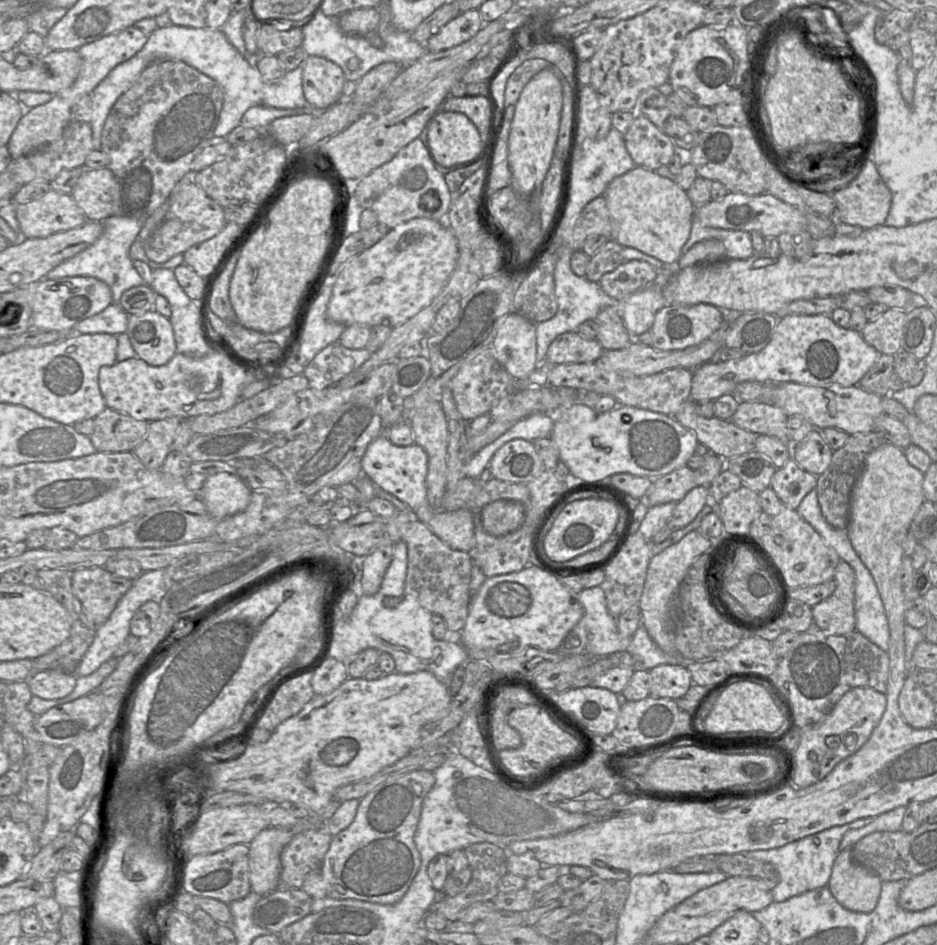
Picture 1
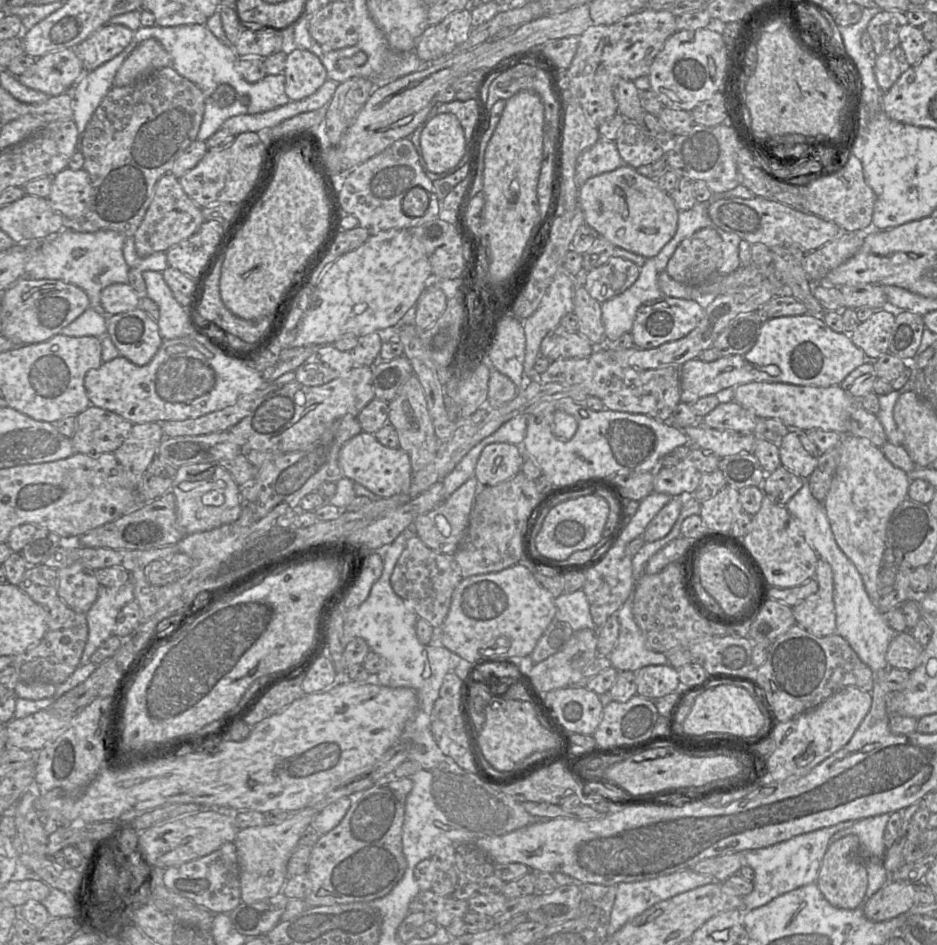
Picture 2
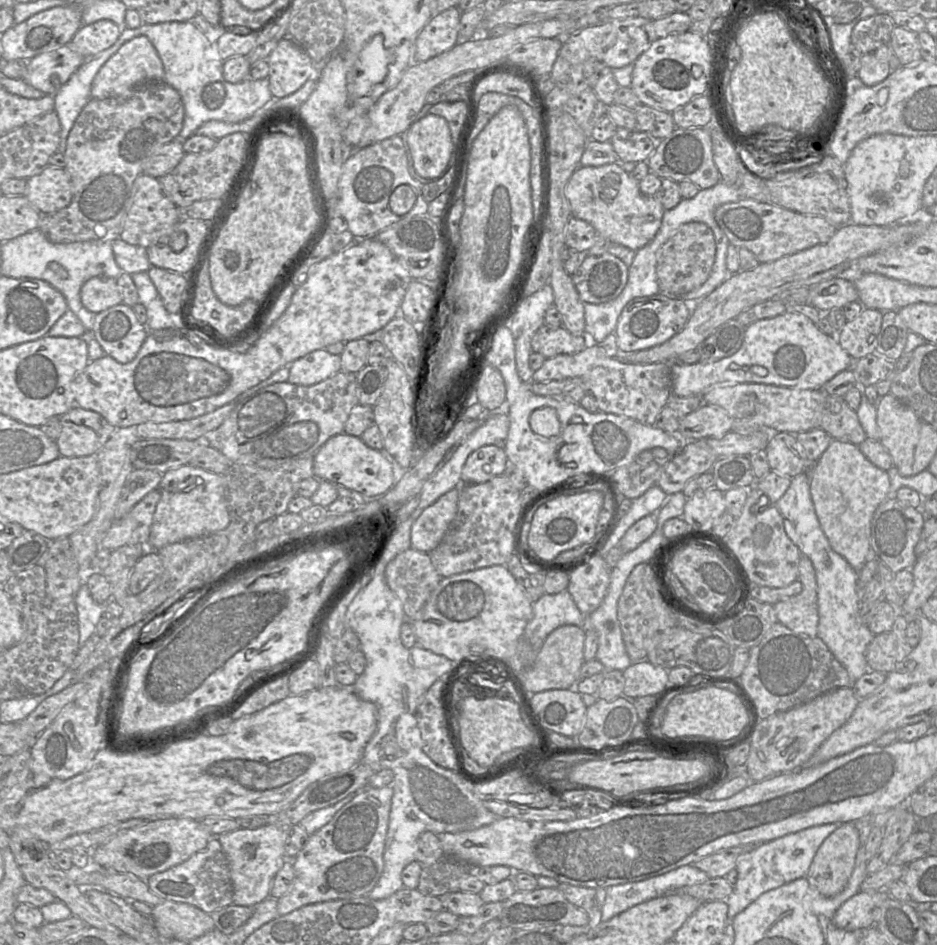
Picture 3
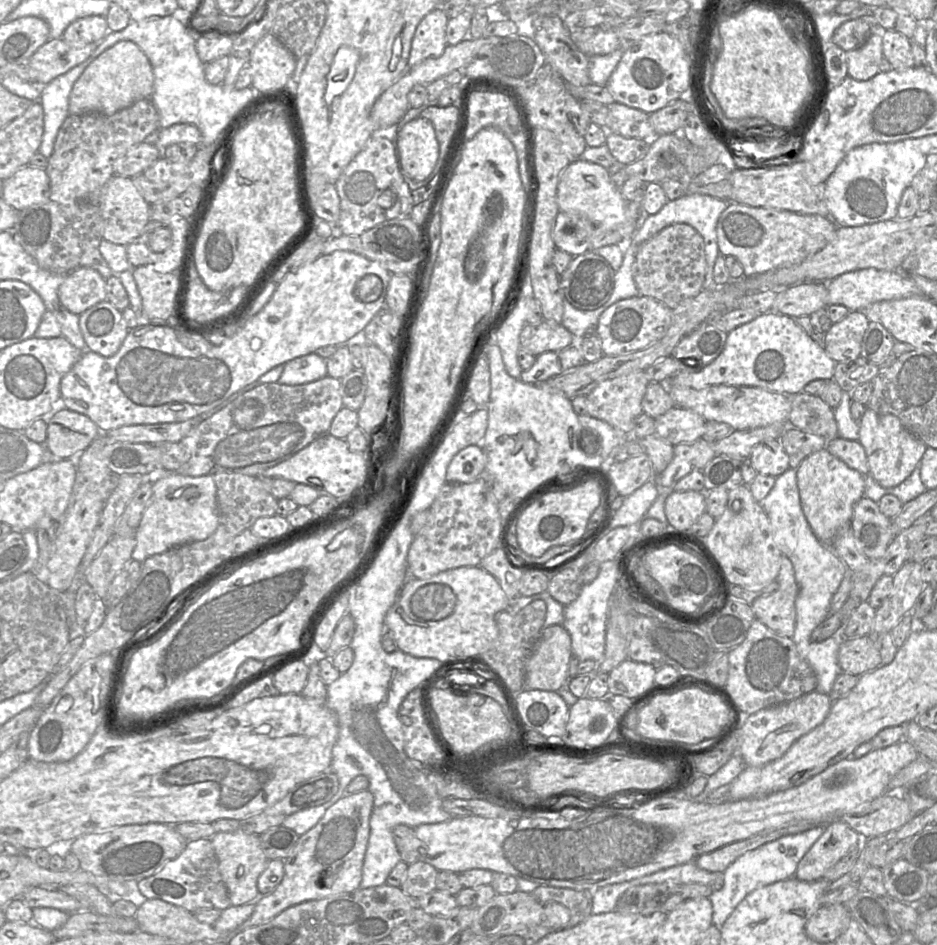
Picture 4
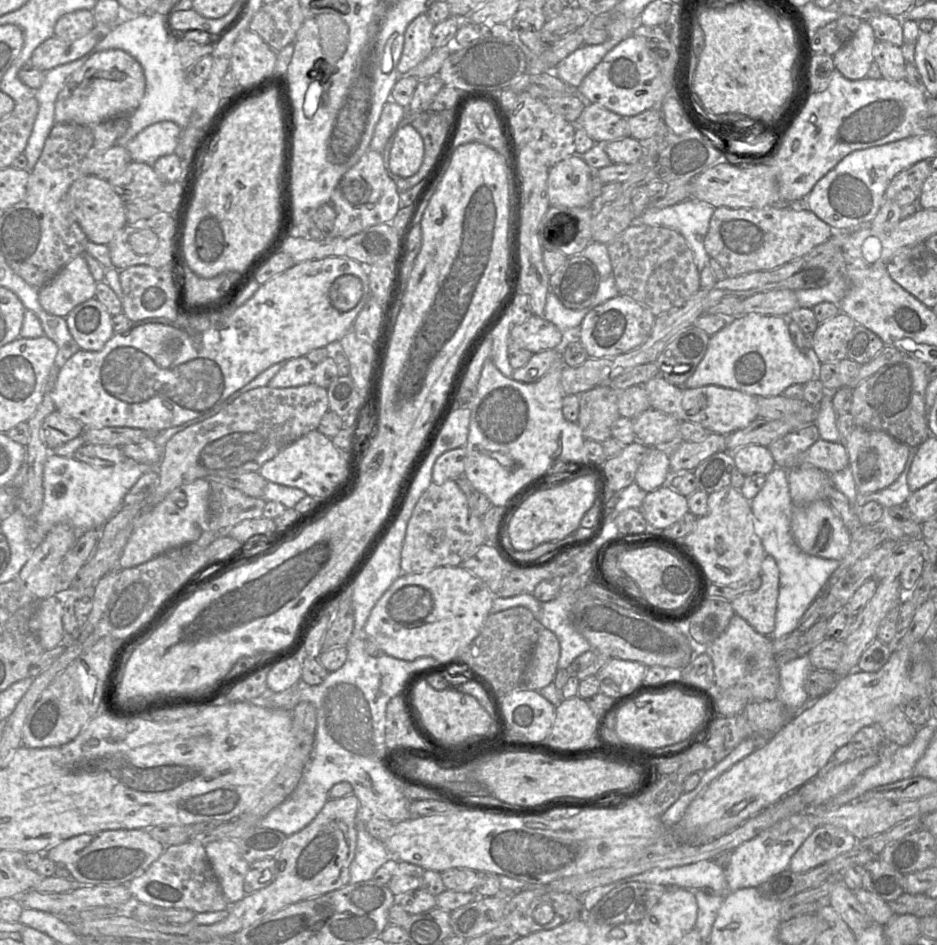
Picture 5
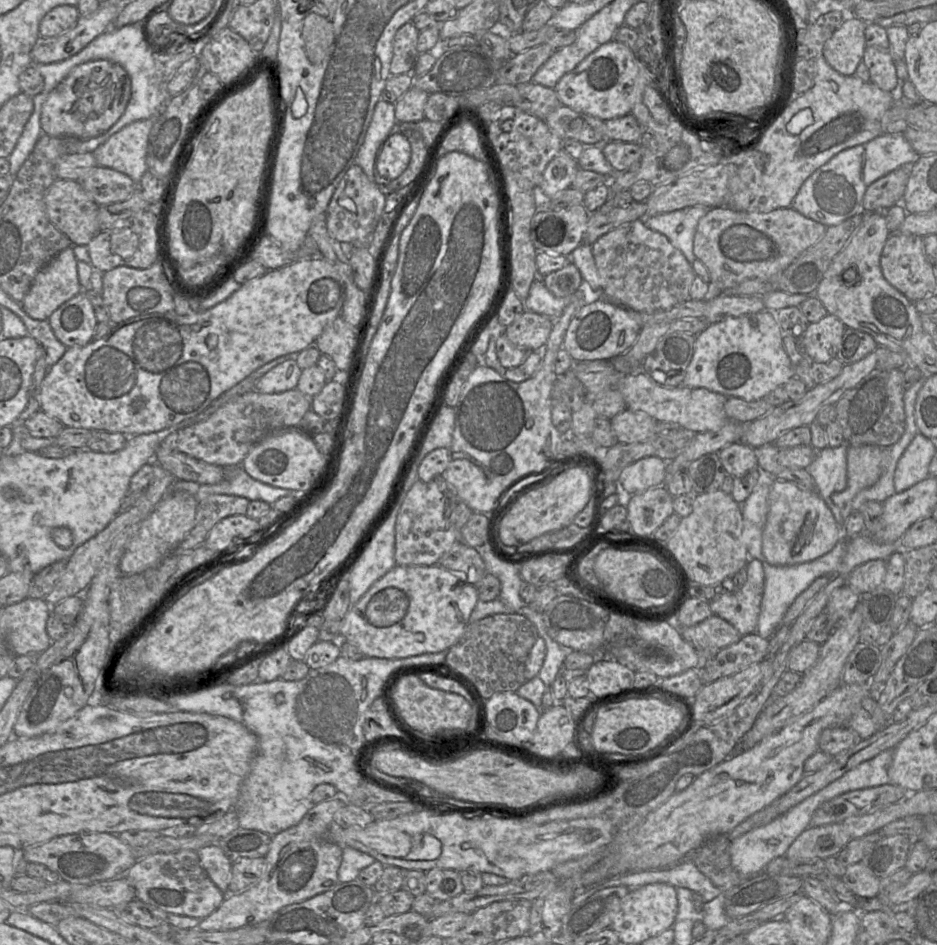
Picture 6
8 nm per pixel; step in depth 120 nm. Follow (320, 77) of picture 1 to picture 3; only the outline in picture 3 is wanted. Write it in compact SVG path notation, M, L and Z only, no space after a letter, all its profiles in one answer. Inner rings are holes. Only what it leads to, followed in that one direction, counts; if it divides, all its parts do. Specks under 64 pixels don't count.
M283 38L268 56L269 89L274 97L286 97L316 76L318 68L290 38Z

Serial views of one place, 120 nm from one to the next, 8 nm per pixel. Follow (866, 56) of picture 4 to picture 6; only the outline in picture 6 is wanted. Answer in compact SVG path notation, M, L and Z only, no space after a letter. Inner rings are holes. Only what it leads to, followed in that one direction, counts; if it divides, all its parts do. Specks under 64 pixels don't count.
M859 18L847 20L825 42L823 57L840 74L854 75L862 62L866 49L866 26L867 23Z

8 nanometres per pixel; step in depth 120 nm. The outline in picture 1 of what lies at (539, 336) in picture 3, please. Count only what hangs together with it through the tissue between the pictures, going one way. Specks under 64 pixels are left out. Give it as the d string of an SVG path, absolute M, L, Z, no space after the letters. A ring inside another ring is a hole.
M577 332L558 335L549 345L545 360L559 364L594 363L603 348L597 340L582 338Z

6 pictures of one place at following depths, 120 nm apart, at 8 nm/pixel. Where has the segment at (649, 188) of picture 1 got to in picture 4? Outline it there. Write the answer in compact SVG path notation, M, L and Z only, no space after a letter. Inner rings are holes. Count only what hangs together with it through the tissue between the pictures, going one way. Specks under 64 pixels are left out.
M577 159L571 162L560 175L557 187L557 203L560 211L580 214L594 225L612 227L624 223L626 220L625 208L627 201L630 200L625 199L621 194L620 188L617 188L611 181L609 170L601 165Z

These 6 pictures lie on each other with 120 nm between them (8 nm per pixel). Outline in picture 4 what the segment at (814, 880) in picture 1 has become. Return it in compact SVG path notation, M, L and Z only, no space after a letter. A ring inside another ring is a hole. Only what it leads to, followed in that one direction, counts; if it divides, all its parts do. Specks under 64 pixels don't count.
M823 825L816 826L799 834L783 836L746 852L732 862L723 872L724 884L722 888L708 897L713 909L712 924L720 928L737 905L755 889L793 877L798 863L821 837L824 828Z

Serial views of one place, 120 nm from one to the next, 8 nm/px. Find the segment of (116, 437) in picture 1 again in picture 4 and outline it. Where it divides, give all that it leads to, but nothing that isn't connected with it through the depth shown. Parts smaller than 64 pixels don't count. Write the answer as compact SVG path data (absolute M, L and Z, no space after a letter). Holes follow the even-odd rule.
M57 406L47 417L45 448L53 458L75 459L101 434L86 415Z

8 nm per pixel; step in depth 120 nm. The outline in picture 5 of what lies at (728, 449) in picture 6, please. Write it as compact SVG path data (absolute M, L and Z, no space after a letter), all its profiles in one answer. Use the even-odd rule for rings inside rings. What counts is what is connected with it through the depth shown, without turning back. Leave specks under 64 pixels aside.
M749 444L730 453L734 466L745 476L755 473L767 475L776 467L775 460L766 446Z

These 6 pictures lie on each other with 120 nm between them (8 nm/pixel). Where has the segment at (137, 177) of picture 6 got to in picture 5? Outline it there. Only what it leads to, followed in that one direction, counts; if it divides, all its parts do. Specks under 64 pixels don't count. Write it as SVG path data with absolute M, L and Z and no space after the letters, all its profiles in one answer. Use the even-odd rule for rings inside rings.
M157 122L144 128L125 147L132 161L153 165L160 157L175 152L181 131L175 122Z

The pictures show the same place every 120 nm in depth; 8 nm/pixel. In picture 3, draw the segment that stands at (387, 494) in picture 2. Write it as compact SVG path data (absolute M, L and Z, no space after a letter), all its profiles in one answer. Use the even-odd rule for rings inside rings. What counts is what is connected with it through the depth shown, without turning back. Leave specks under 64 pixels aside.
M341 433L330 438L314 454L314 476L331 482L336 488L342 485L368 497L382 497L404 475L403 469L385 450L368 447L360 437Z

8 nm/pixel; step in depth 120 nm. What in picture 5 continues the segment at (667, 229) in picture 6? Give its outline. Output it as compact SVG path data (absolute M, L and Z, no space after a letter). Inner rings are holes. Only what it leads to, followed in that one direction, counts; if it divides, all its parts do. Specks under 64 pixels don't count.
M687 199L662 209L647 208L631 225L666 227L680 233L692 250L700 272L711 259L703 242L714 211L715 207L707 202Z

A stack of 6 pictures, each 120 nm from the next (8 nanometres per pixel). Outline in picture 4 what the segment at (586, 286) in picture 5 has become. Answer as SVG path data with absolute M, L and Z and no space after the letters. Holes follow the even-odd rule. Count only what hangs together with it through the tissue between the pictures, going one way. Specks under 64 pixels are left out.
M588 250L574 256L566 270L559 275L559 286L564 299L573 307L589 311L601 307L612 295L616 270L602 256Z

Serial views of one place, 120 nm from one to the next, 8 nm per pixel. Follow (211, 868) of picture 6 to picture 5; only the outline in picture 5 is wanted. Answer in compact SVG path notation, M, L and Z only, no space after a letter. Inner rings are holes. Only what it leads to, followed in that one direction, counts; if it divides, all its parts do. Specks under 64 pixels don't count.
M219 840L205 845L205 851L221 885L227 903L234 904L245 895L244 878L249 863L240 855L234 840Z

